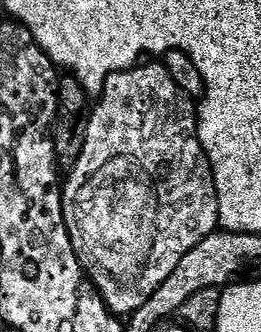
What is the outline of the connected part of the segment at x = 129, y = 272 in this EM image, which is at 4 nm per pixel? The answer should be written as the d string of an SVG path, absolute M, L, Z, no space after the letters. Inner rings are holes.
M154 62L146 64L106 78L104 90L88 118L86 146L82 146L78 162L62 184L64 221L74 254L113 314L137 312L146 298L174 274L174 266L178 266L198 242L217 231L220 222L216 183L212 164L200 141L196 108L192 104L164 104L168 91L176 94L180 88L169 80L166 70ZM190 134L194 134L194 142L188 142Z

